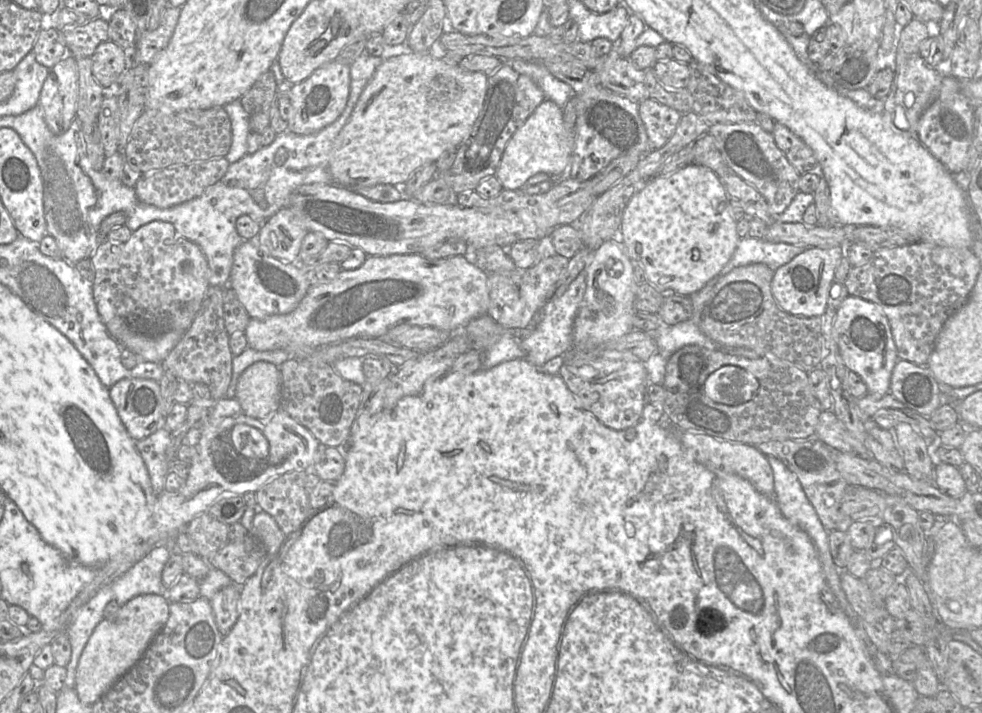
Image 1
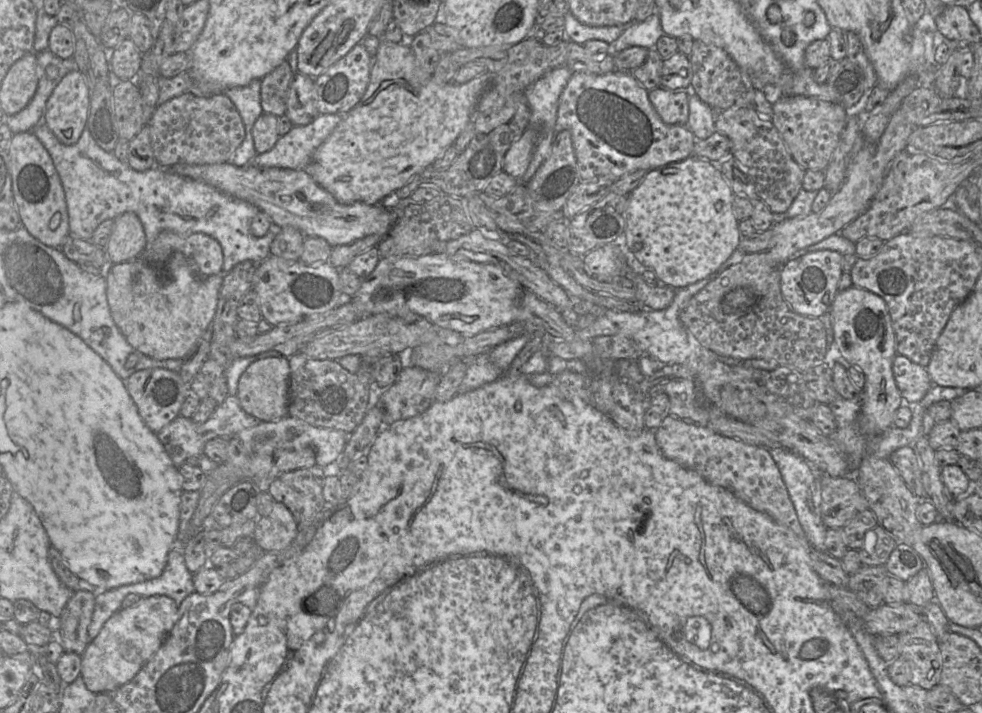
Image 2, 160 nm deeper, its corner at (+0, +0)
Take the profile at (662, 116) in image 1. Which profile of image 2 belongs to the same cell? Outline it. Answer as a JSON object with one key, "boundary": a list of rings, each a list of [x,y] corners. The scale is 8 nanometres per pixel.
{"boundary":[[[660,87],[649,91],[649,101],[665,124],[685,126],[689,115],[689,96],[680,90]]]}

